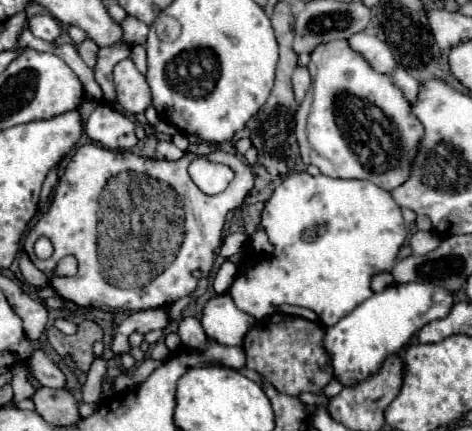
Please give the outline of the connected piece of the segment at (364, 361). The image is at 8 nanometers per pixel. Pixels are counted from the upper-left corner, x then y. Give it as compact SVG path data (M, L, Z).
M393 284L387 290L373 294L349 316L341 318L335 326L325 330L327 334L323 344L333 358L335 378L343 386L351 386L375 374L389 354L395 354L405 348L409 338L427 322L447 316L451 306L453 296L435 284Z

